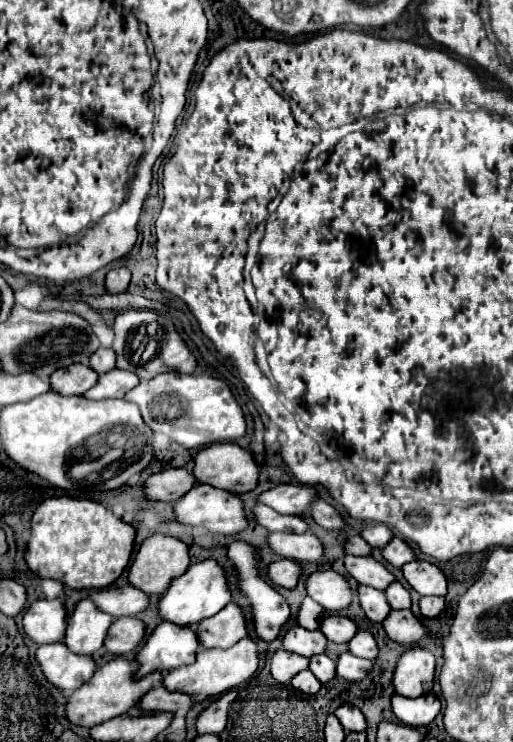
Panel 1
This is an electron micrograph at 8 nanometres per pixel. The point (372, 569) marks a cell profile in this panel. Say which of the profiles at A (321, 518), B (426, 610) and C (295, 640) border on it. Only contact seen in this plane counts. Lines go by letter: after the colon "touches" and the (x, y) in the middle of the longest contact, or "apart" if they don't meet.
A: apart
B: apart
C: apart

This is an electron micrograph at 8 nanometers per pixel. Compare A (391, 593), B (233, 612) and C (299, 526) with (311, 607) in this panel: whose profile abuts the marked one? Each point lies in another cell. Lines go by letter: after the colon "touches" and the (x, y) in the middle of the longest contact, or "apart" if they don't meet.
A: apart
B: apart
C: apart

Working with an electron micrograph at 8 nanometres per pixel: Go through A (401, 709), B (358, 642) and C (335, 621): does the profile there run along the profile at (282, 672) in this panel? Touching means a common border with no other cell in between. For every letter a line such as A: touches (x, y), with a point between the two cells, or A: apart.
A: apart
B: apart
C: apart

